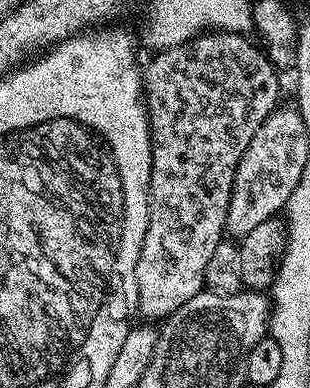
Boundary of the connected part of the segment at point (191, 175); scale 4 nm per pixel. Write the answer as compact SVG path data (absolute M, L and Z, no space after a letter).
M223 30L213 32L199 32L192 40L184 44L176 44L167 50L157 51L150 63L145 63L142 76L142 89L146 104L146 115L150 121L150 143L152 144L152 172L150 173L150 219L144 236L144 244L140 248L140 260L136 260L136 292L138 293L138 314L143 319L165 320L175 314L192 296L203 293L204 272L212 260L212 252L224 241L226 231L226 217L228 216L229 200L232 196L232 180L236 176L236 168L240 164L240 156L252 144L252 136L256 136L256 128L264 124L264 120L279 105L278 77L279 71L265 53L262 54L249 42L246 34L233 34Z

